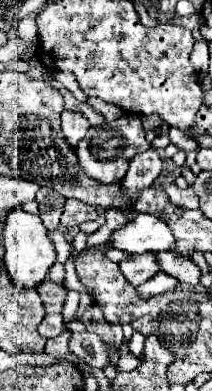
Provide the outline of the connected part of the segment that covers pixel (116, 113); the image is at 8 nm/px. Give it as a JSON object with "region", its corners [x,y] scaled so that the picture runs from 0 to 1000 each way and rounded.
{"region":[[[425,251],[415,266],[443,271],[453,286],[472,286],[472,292],[500,302],[500,312],[528,312],[538,302],[566,302],[566,297],[585,292],[552,271],[538,271],[533,266],[491,266],[491,261],[472,261],[462,251]]]}

